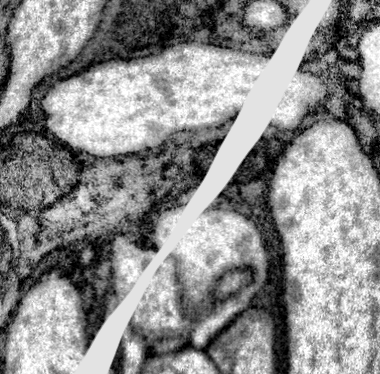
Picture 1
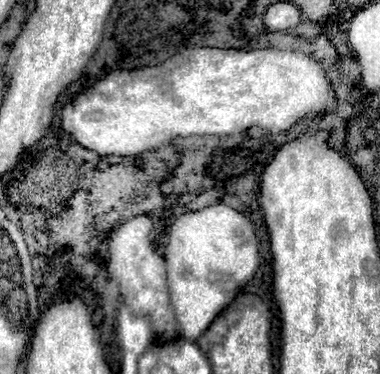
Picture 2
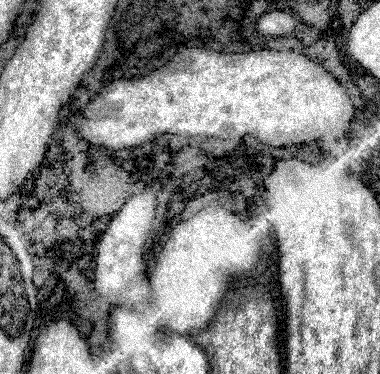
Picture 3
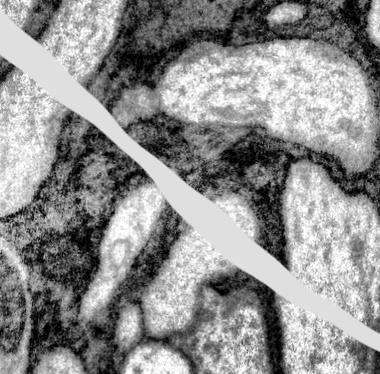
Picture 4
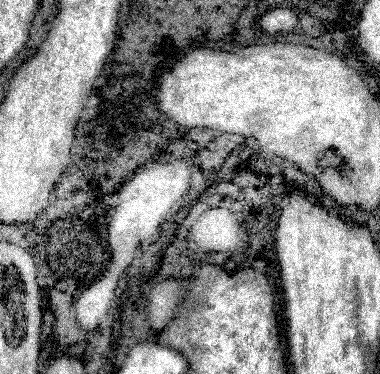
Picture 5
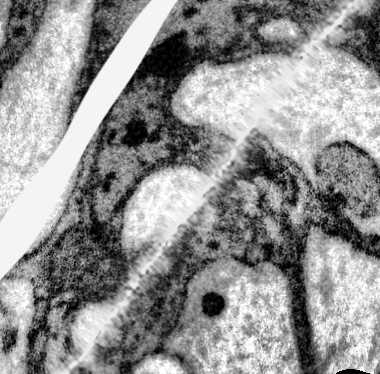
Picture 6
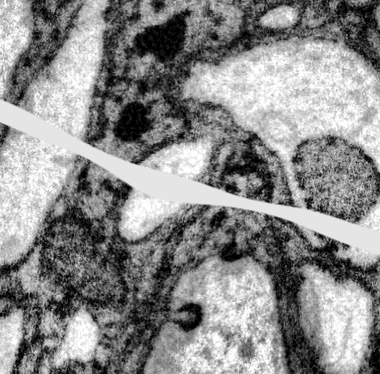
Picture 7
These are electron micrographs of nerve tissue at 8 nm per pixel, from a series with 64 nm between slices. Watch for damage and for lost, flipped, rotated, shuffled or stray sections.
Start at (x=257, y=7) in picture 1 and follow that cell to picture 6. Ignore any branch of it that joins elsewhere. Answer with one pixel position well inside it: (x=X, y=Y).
(x=281, y=29)

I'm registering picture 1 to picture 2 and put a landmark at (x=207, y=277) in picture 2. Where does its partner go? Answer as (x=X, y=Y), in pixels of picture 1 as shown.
(x=209, y=282)

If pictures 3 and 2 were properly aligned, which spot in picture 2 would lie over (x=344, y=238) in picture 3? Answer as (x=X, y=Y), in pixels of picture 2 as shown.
(x=334, y=243)

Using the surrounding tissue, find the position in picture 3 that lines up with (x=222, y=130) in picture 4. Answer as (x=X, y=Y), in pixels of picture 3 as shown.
(x=212, y=140)

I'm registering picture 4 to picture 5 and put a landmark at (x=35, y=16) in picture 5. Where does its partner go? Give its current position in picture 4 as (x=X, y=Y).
(x=45, y=4)

